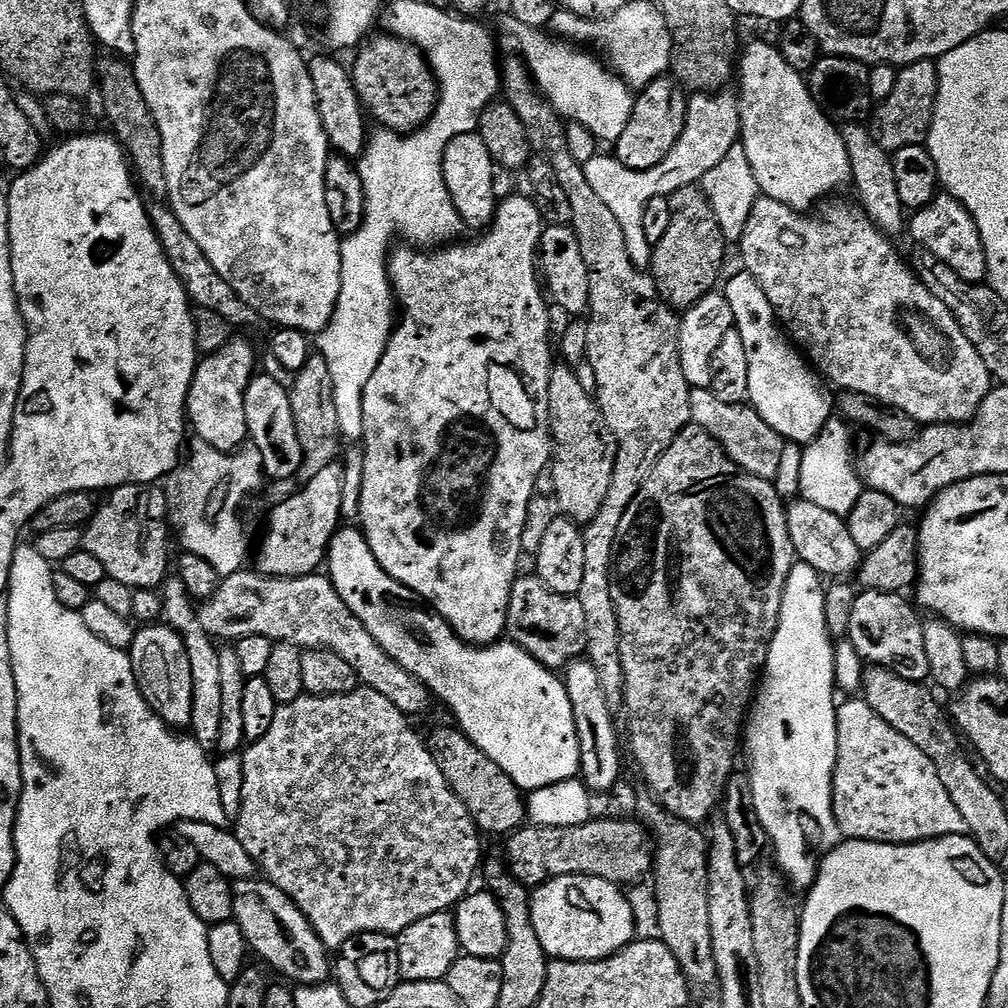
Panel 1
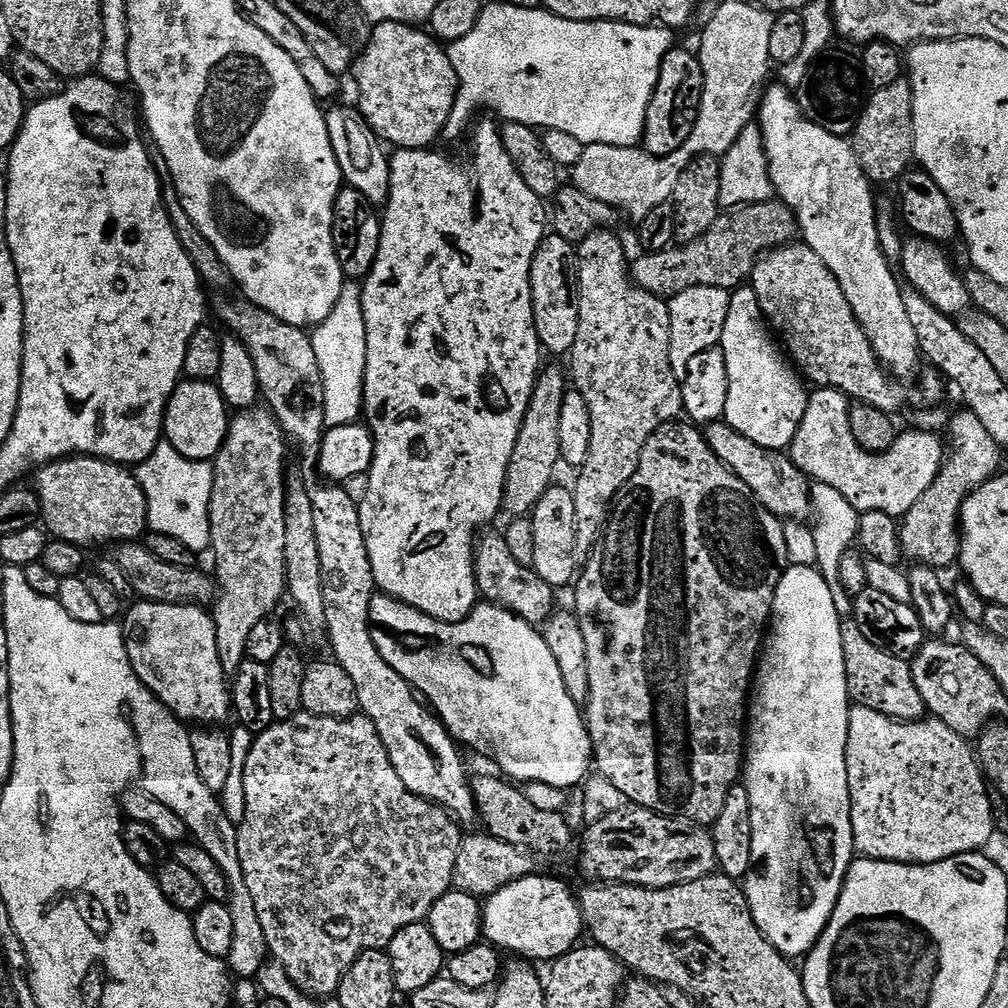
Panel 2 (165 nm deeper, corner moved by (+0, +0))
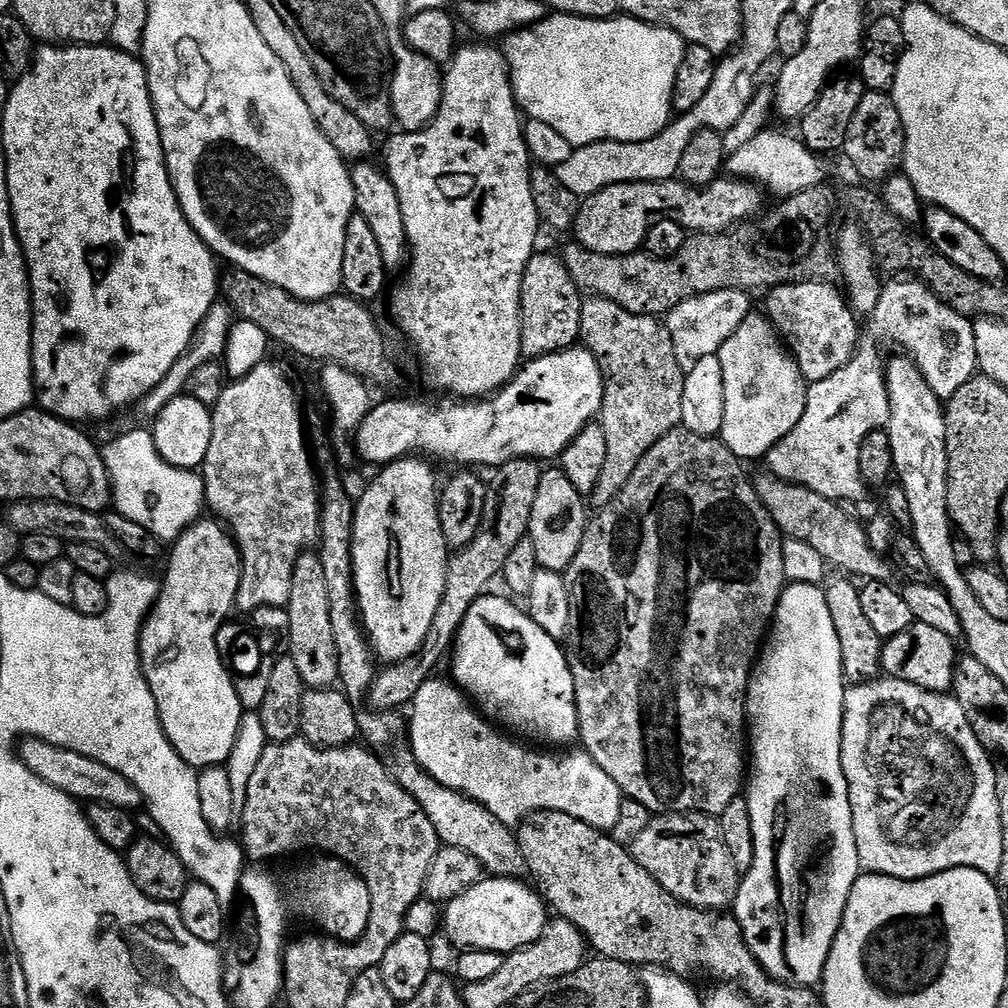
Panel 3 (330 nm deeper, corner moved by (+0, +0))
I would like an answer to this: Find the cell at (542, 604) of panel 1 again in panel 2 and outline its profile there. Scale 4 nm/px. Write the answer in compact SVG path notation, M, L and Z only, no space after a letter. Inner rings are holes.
M499 531L488 532L477 539L474 545L474 561L476 564L476 591L487 603L496 604L506 611L512 612L533 626L543 625L552 617L554 590L531 568L514 562L510 554L510 546L506 546L503 535Z

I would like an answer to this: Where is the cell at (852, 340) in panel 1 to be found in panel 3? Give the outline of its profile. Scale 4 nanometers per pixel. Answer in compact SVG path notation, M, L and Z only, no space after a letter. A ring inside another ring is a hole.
M811 280L801 284L783 284L767 293L766 315L786 341L786 347L798 362L805 381L815 382L830 378L856 353L862 328L856 325L857 313L853 312L847 299L831 288L828 282Z

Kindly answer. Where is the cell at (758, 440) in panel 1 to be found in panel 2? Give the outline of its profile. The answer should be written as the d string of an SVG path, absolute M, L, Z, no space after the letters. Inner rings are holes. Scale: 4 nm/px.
M717 422L707 425L703 434L708 440L710 450L718 454L720 461L736 475L754 494L754 498L770 514L780 517L781 520L807 521L813 515L812 489L809 477L801 472L800 467L792 461L791 455L774 448L763 448L758 442L750 442L738 430L734 430L726 422Z

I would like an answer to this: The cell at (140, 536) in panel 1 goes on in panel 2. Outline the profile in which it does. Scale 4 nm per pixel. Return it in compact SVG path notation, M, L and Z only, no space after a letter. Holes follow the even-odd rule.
M65 456L36 469L34 479L43 527L55 539L81 546L119 546L145 535L150 504L144 499L139 480L127 467L98 456Z

